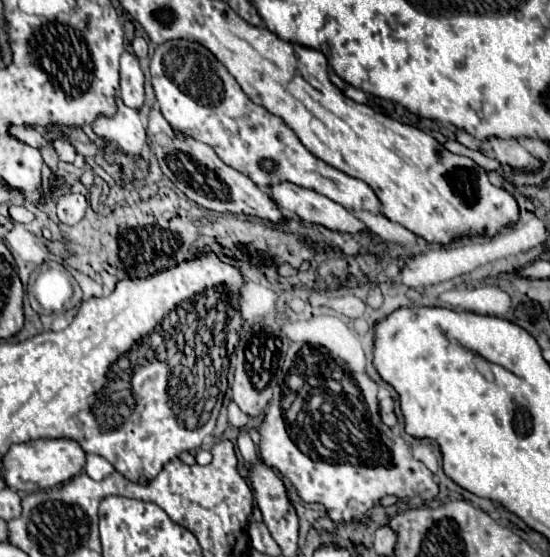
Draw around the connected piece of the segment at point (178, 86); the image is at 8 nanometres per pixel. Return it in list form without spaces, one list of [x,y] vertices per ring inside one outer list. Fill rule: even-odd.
[[[179,39],[159,45],[151,57],[151,83],[161,113],[175,131],[211,145],[223,163],[247,175],[257,187],[265,189],[271,183],[291,181],[341,203],[345,209],[379,213],[379,199],[365,181],[349,177],[311,155],[293,129],[265,107],[255,105],[225,65],[201,43]],[[263,161],[271,161],[273,167],[265,169]]]

